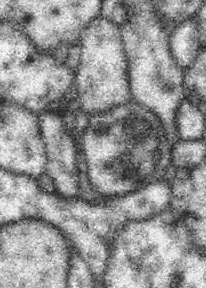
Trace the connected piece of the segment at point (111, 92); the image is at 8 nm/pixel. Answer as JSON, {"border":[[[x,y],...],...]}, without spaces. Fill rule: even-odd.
{"border":[[[97,16],[81,36],[81,58],[77,70],[77,84],[75,84],[75,100],[77,104],[87,110],[87,116],[99,112],[105,114],[117,104],[131,102],[129,90],[129,74],[127,74],[127,58],[123,50],[123,40],[119,32],[119,24],[109,18]]]}

